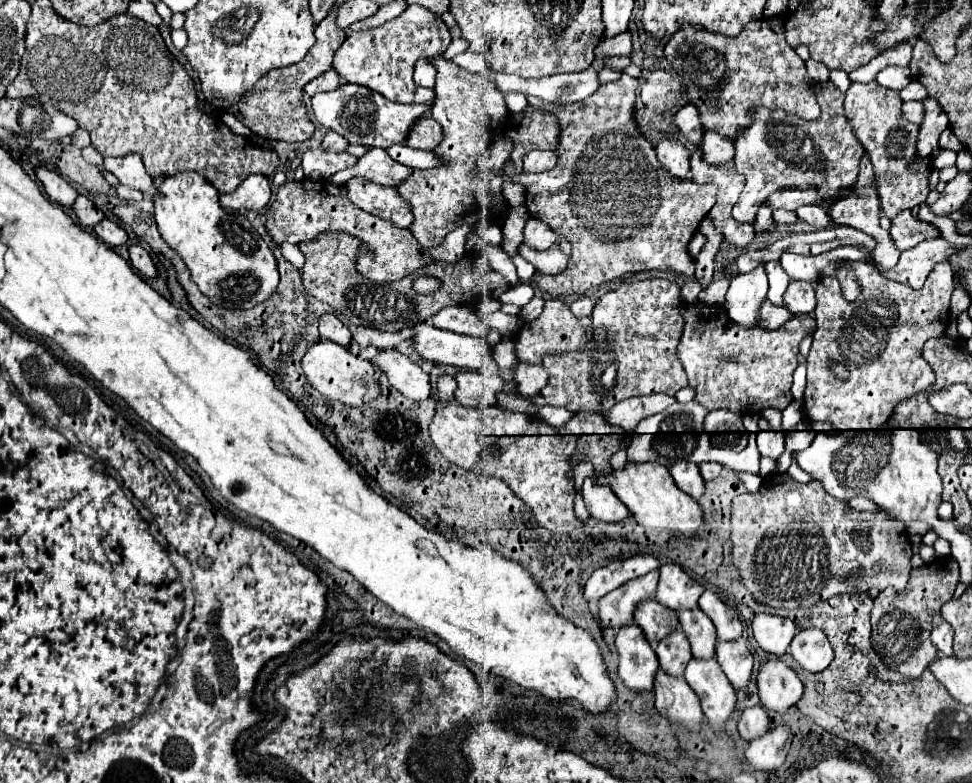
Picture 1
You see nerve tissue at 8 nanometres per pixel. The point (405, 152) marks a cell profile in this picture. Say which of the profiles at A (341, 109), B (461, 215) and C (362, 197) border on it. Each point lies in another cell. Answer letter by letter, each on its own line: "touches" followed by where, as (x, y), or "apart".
A: touches (395, 143)
B: touches (433, 167)
C: apart

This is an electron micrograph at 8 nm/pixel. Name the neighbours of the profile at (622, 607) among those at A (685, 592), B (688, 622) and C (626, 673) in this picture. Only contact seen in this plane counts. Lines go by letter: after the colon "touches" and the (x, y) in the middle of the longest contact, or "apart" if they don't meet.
A: touches (657, 583)
B: apart
C: touches (623, 626)

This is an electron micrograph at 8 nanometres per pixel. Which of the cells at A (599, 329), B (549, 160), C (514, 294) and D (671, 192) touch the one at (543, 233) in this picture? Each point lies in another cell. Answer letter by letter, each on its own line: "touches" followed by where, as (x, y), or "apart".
A: apart
B: apart
C: apart
D: touches (553, 231)

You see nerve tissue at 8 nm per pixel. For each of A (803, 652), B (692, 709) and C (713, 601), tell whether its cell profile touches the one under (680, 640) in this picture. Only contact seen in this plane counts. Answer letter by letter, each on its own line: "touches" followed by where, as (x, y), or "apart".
A: apart
B: touches (670, 674)
C: apart

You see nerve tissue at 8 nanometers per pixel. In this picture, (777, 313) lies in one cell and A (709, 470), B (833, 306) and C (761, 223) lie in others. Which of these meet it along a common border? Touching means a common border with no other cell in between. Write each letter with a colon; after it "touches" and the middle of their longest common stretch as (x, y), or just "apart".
A: apart
B: apart
C: apart

